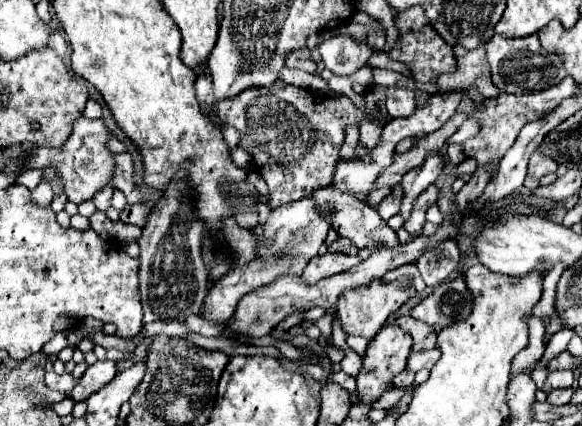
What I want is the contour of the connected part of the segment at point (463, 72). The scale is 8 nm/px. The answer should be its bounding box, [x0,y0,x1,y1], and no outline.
[438,45,500,99]

